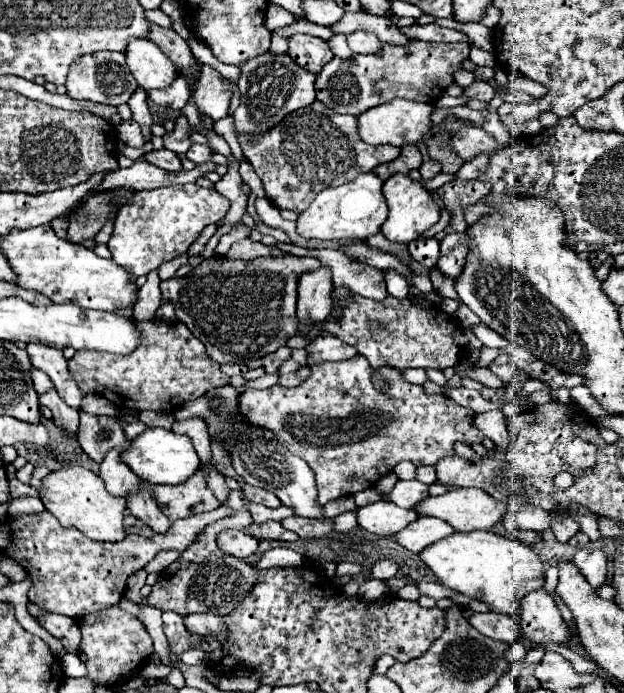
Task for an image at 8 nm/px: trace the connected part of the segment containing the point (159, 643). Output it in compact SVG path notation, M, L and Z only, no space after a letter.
M122 598L122 600L118 602L118 606L125 612L136 616L136 618L140 618L140 620L146 624L146 628L148 628L148 632L150 632L150 636L152 636L152 640L154 640L154 650L158 652L160 660L162 660L164 664L172 666L170 660L166 660L166 636L164 636L162 618L160 618L160 616L162 616L162 610L160 610L160 608L154 608L154 606L150 606L150 604L136 605L126 598Z

